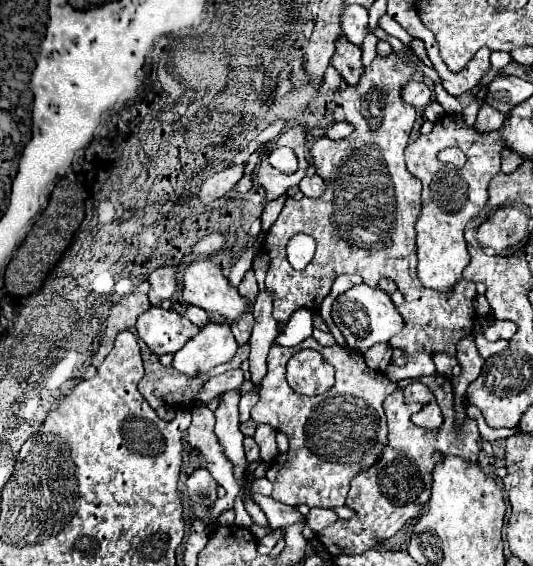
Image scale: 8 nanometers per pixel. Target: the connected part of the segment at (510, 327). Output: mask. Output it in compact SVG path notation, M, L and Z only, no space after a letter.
M493 321L487 329L485 329L485 339L487 341L499 341L499 339L511 339L513 333L517 331L517 325L513 321Z

